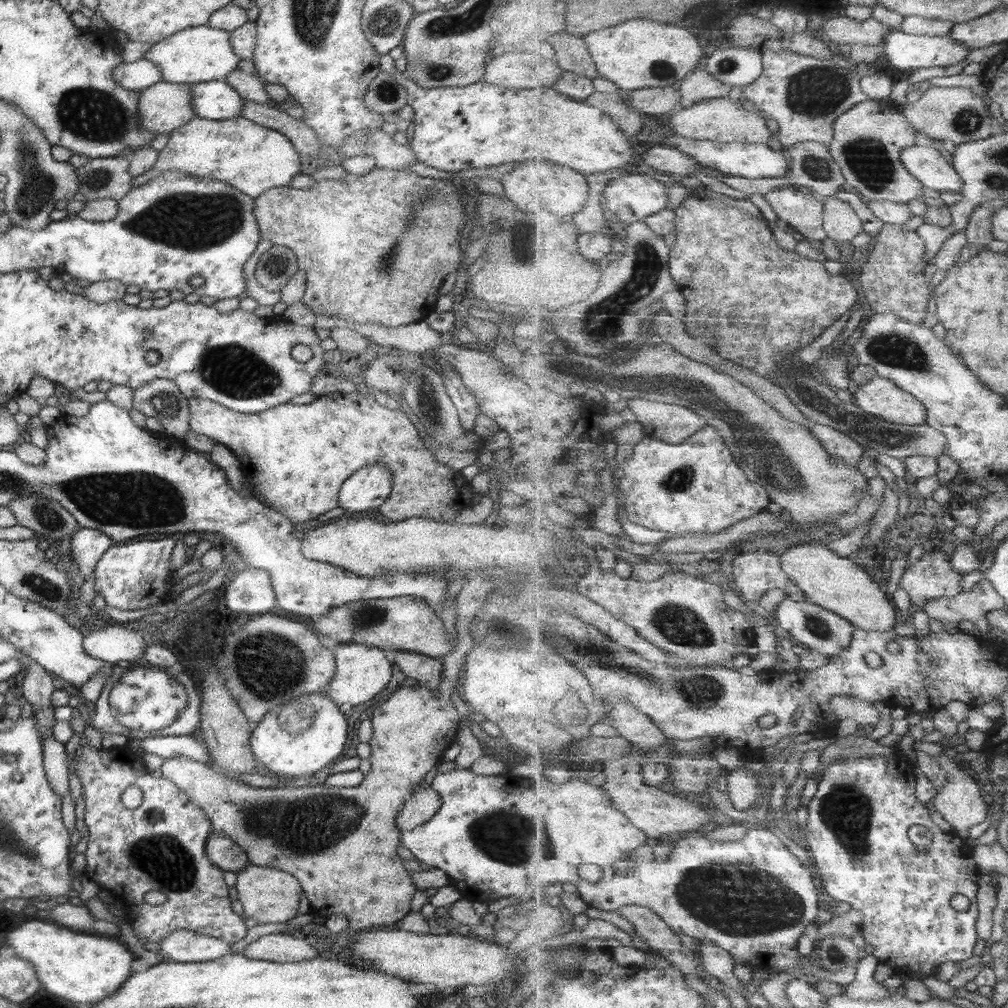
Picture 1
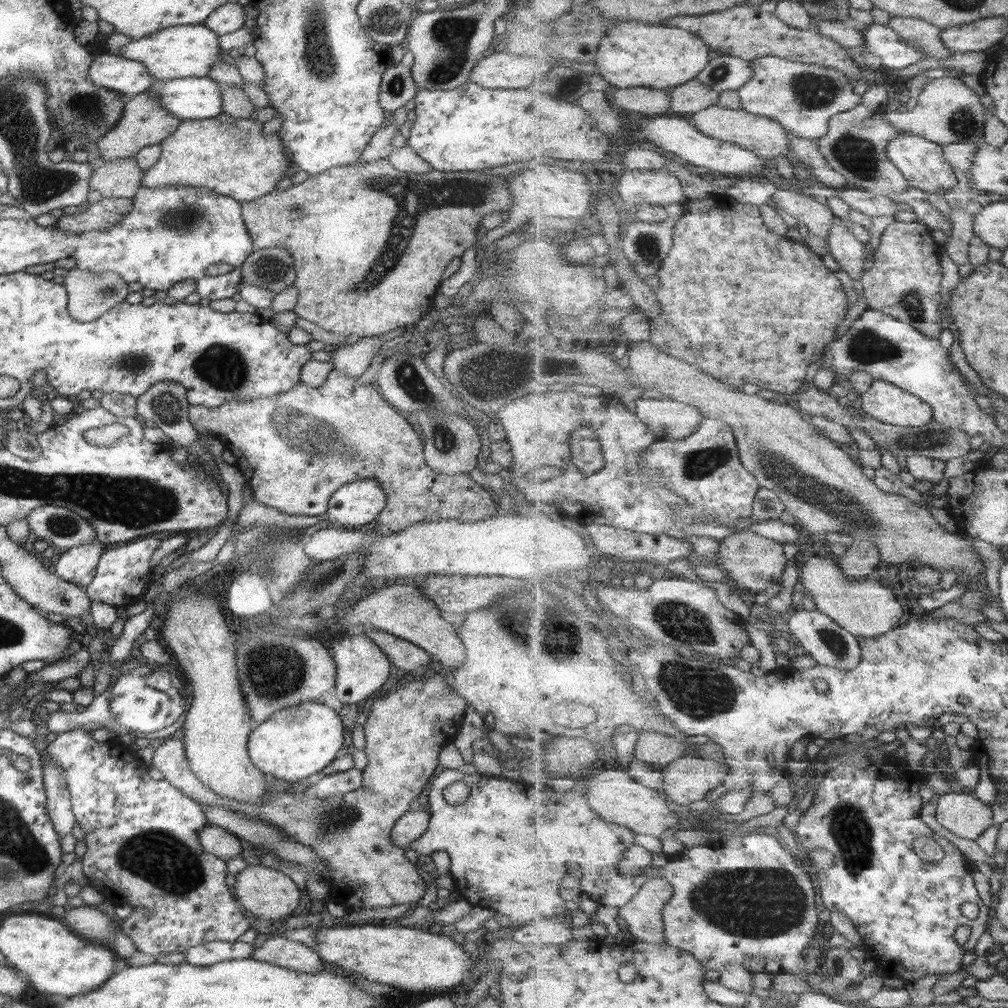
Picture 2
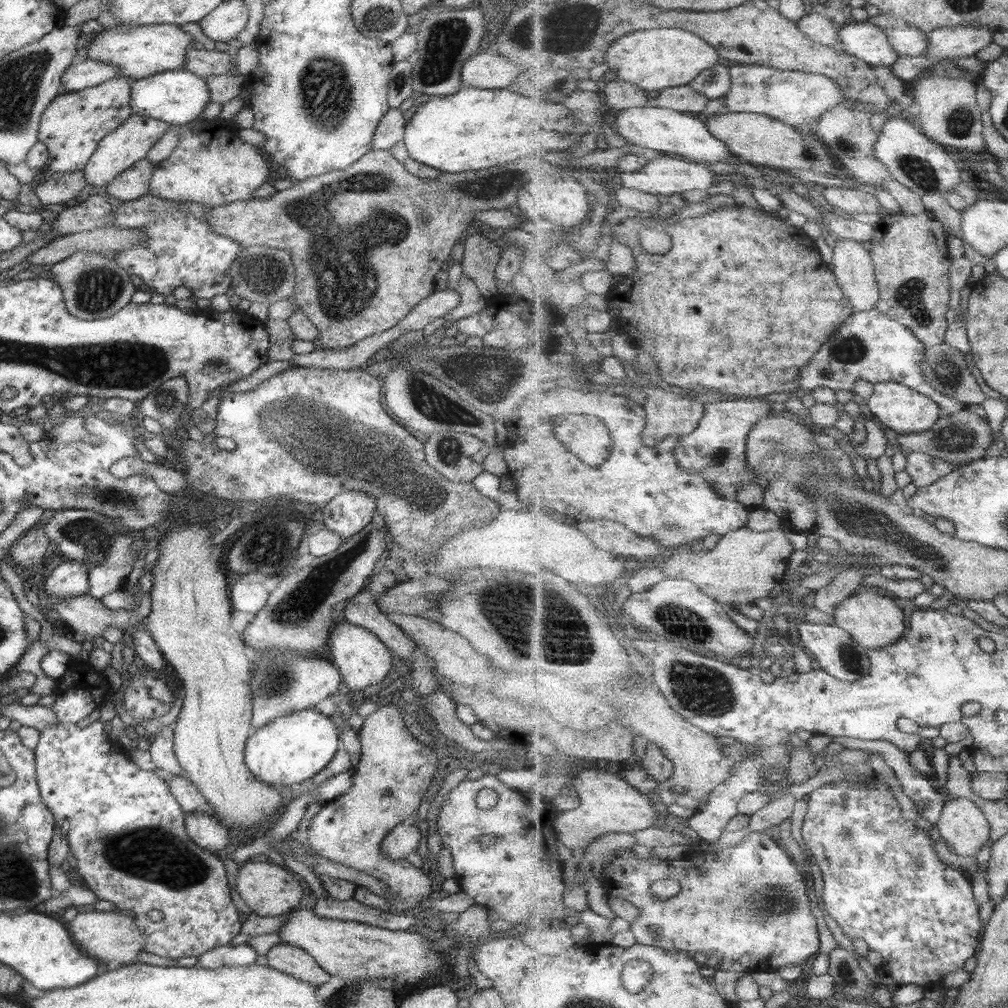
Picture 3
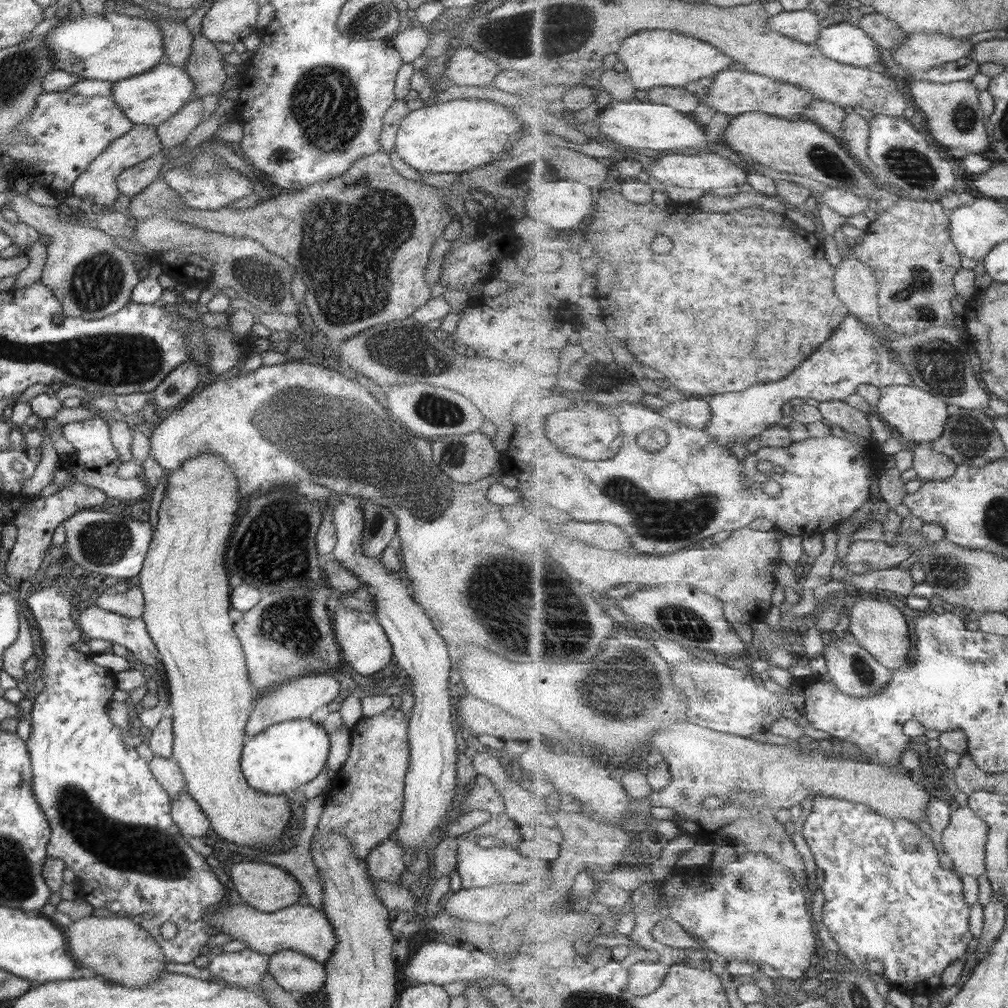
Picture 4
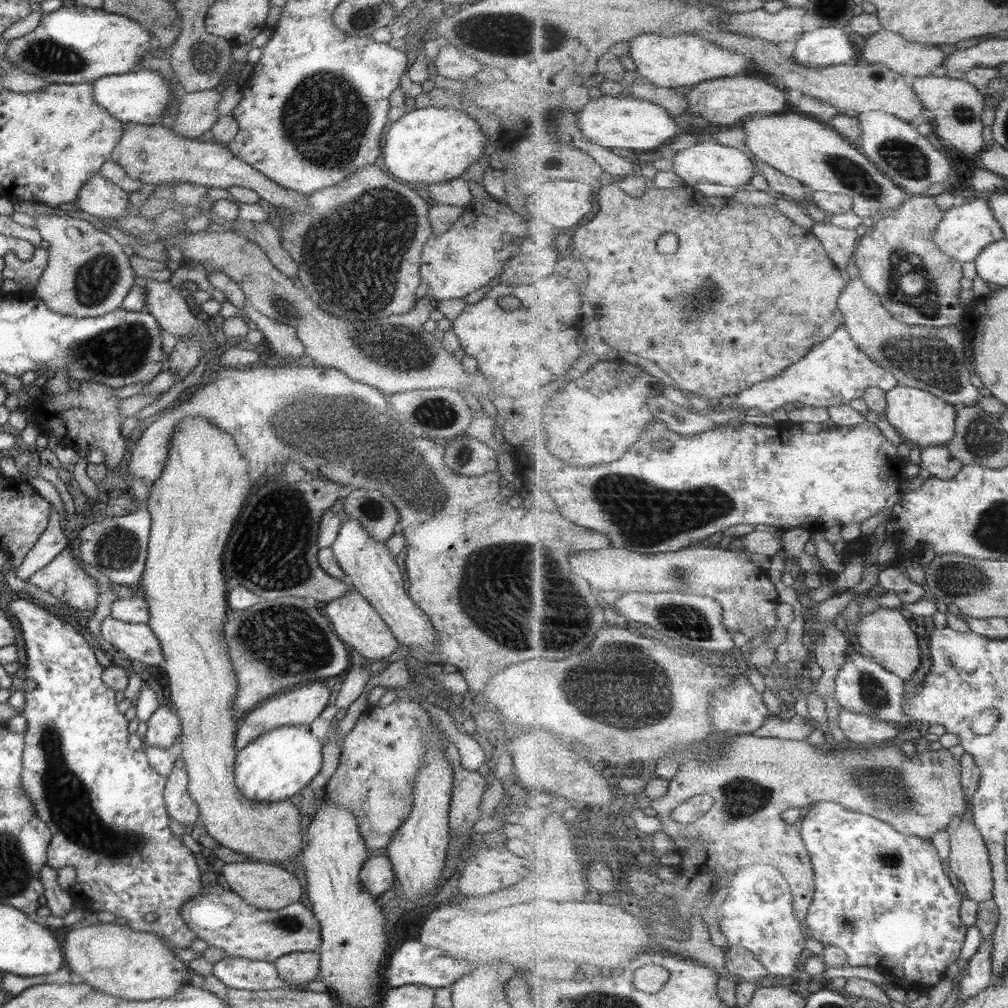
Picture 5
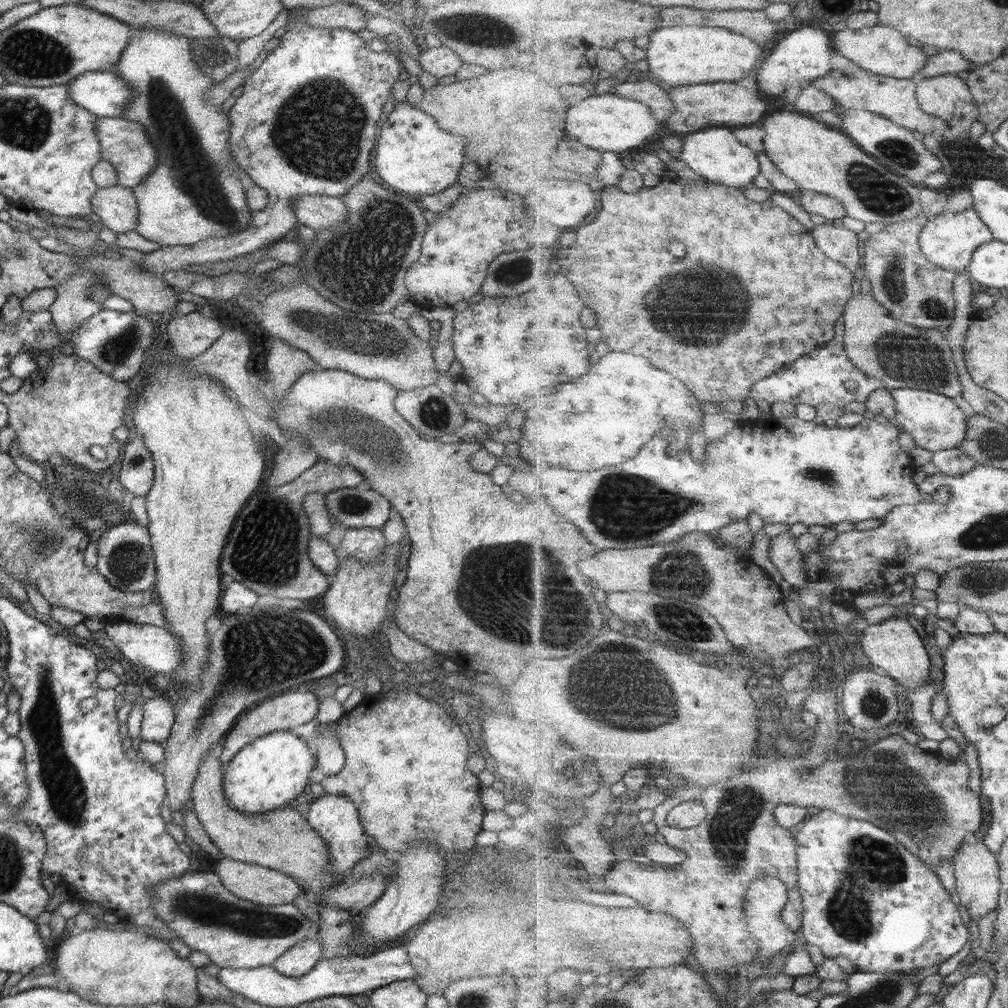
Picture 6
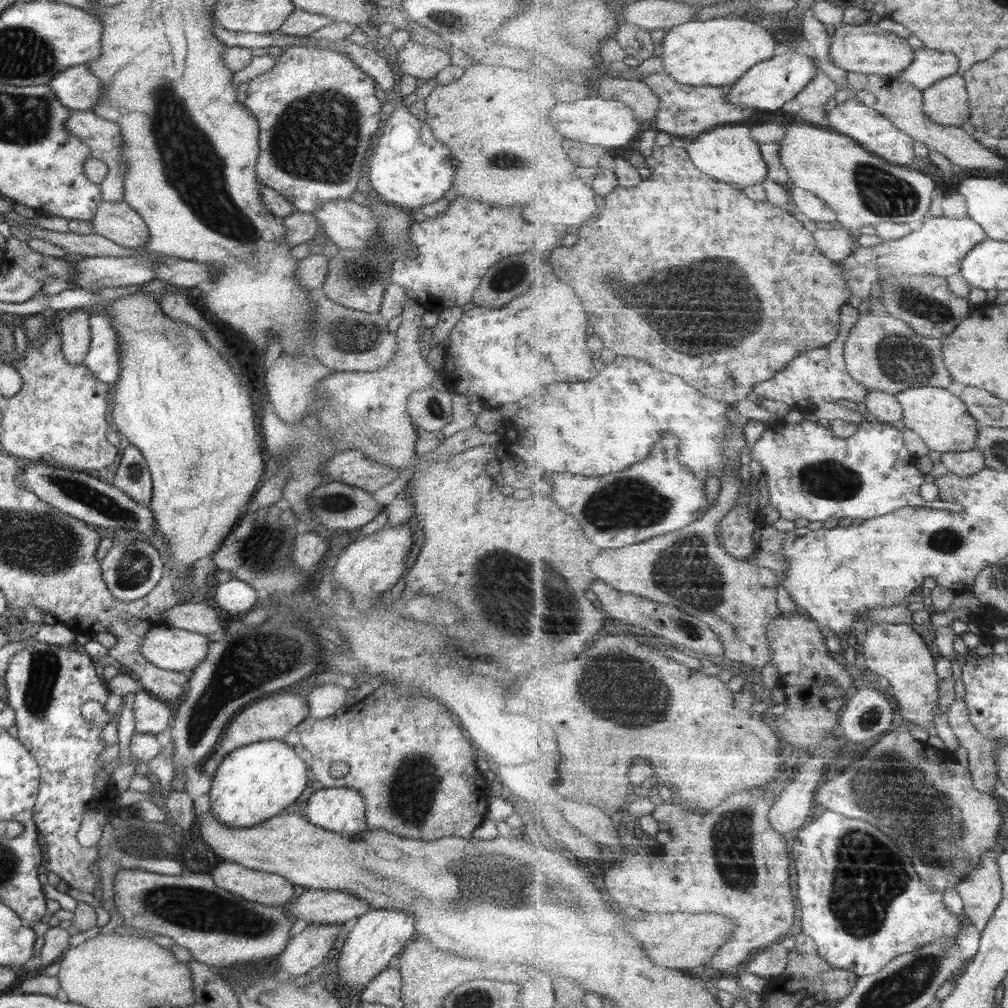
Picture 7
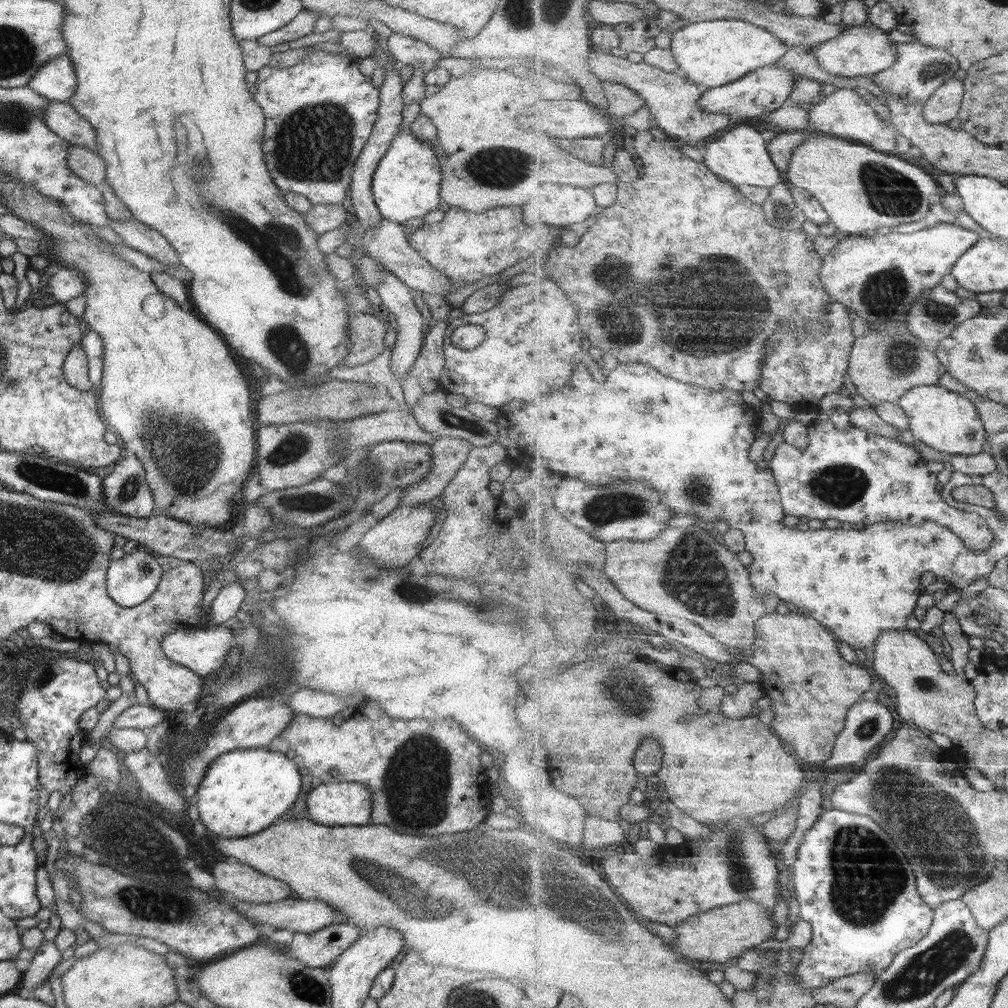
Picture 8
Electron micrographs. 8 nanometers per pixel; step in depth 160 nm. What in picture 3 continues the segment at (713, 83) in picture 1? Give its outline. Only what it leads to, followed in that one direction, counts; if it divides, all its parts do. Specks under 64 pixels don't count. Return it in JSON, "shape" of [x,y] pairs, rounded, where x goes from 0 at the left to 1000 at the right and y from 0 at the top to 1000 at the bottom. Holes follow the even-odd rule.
{"shape":[[[684,84],[659,87],[654,90],[650,101],[656,107],[670,108],[674,111],[694,111],[701,107],[703,96],[688,89]]]}

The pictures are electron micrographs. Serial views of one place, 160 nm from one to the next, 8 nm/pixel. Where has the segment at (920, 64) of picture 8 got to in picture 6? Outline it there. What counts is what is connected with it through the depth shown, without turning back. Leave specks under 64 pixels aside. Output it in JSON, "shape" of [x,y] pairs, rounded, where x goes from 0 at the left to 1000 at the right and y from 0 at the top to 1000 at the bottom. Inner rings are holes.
{"shape":[[[938,49],[920,59],[918,65],[912,71],[912,76],[947,74],[953,69],[963,70],[964,67],[963,61],[959,60],[953,51]]]}

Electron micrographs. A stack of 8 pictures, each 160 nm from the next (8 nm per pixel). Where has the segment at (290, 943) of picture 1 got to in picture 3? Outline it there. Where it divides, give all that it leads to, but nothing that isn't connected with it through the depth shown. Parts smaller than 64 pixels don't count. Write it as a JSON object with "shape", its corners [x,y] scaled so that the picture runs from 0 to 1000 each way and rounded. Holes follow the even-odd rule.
{"shape":[[[276,936],[264,945],[265,958],[290,968],[293,972],[313,978],[326,972],[322,964],[304,944],[294,938]]]}

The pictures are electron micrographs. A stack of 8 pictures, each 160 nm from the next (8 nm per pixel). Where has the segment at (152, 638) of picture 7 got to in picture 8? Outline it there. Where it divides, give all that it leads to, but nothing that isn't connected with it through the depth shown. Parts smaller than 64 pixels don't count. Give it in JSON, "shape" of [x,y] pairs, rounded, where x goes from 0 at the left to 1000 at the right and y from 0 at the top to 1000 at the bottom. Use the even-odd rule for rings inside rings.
{"shape":[[[213,620],[208,624],[180,624],[163,631],[158,638],[160,649],[170,657],[175,657],[195,669],[195,671],[211,671],[224,657],[224,652],[235,641],[235,627],[221,620]]]}

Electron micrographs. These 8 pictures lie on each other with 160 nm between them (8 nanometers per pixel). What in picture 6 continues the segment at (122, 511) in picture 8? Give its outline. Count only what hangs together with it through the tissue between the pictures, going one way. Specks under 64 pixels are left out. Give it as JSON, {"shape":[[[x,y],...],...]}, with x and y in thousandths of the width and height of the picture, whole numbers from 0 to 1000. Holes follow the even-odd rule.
{"shape":[[[140,433],[122,439],[117,478],[133,493],[145,493],[151,483],[151,456]]]}

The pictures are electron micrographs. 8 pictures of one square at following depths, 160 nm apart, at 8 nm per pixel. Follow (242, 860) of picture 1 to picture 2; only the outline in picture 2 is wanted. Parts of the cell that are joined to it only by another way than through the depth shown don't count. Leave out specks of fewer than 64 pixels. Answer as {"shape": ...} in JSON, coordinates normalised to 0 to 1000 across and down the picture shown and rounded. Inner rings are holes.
{"shape":[[[203,817],[196,825],[197,838],[199,842],[221,855],[227,855],[229,851],[239,847],[237,832],[222,821]]]}

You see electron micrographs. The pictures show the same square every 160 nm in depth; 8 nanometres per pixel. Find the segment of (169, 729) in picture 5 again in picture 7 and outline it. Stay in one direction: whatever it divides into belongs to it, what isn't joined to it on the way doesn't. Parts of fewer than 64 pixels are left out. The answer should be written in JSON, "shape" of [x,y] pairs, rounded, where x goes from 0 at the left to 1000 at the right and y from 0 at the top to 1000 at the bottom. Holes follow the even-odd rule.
{"shape":[[[136,686],[133,689],[131,707],[134,727],[155,729],[172,713],[165,697],[148,689],[145,686]]]}

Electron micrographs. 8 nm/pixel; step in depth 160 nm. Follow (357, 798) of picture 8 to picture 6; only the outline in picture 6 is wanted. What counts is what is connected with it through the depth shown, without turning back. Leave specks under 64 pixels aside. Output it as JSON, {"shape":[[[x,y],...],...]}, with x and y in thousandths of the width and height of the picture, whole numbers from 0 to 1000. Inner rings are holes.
{"shape":[[[322,787],[311,793],[308,798],[304,816],[317,829],[324,839],[324,847],[326,847],[326,858],[322,860],[320,868],[318,868],[318,878],[320,881],[314,888],[328,883],[334,875],[338,875],[342,868],[347,867],[347,862],[362,849],[368,847],[368,834],[366,829],[362,827],[359,817],[355,813],[355,804],[351,796],[343,790],[327,789]]]}

